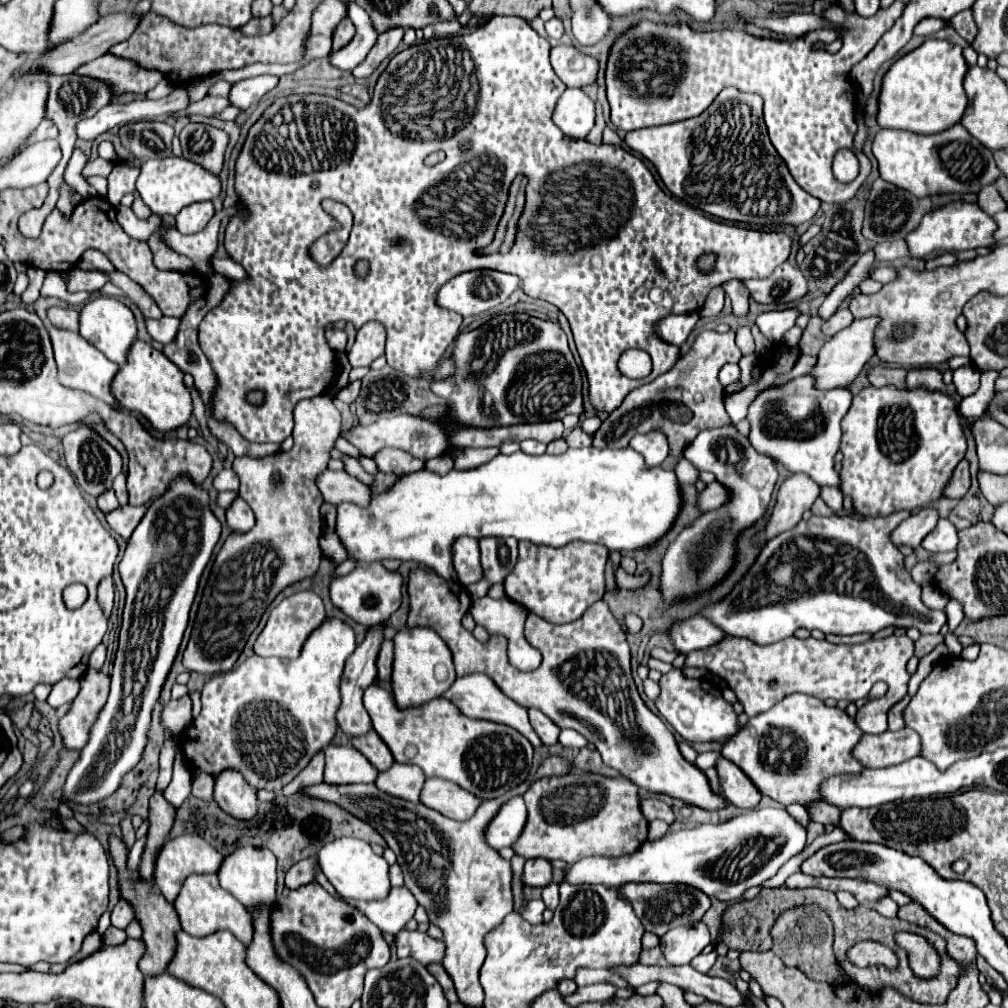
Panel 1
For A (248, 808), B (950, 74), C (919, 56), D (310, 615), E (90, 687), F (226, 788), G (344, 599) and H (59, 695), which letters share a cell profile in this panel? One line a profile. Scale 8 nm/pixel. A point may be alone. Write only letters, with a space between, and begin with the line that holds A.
A F
B C
D
E
G
H

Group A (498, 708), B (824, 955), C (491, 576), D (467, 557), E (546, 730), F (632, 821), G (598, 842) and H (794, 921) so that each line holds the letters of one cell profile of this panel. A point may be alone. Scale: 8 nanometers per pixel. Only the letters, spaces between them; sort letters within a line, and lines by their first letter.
A
B H
C
D
E
F G

